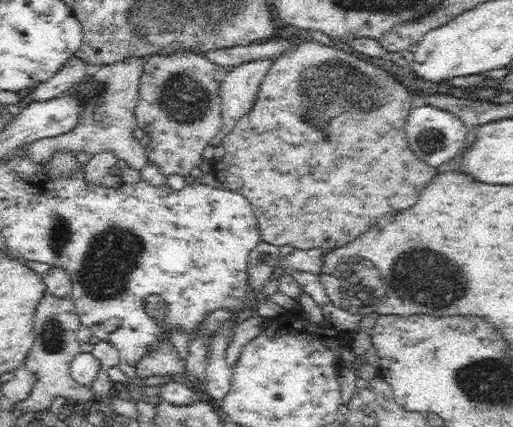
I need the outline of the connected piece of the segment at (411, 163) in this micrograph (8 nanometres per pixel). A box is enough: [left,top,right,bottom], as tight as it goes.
[211,40,440,250]

